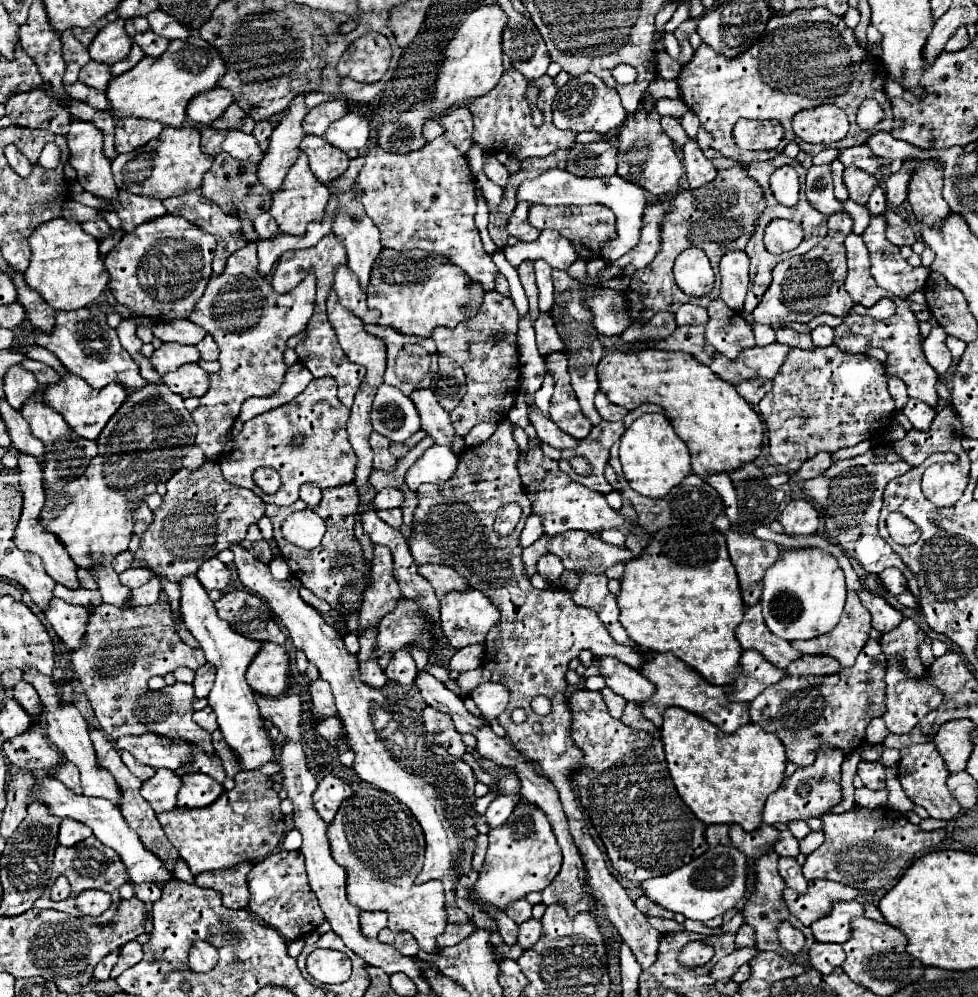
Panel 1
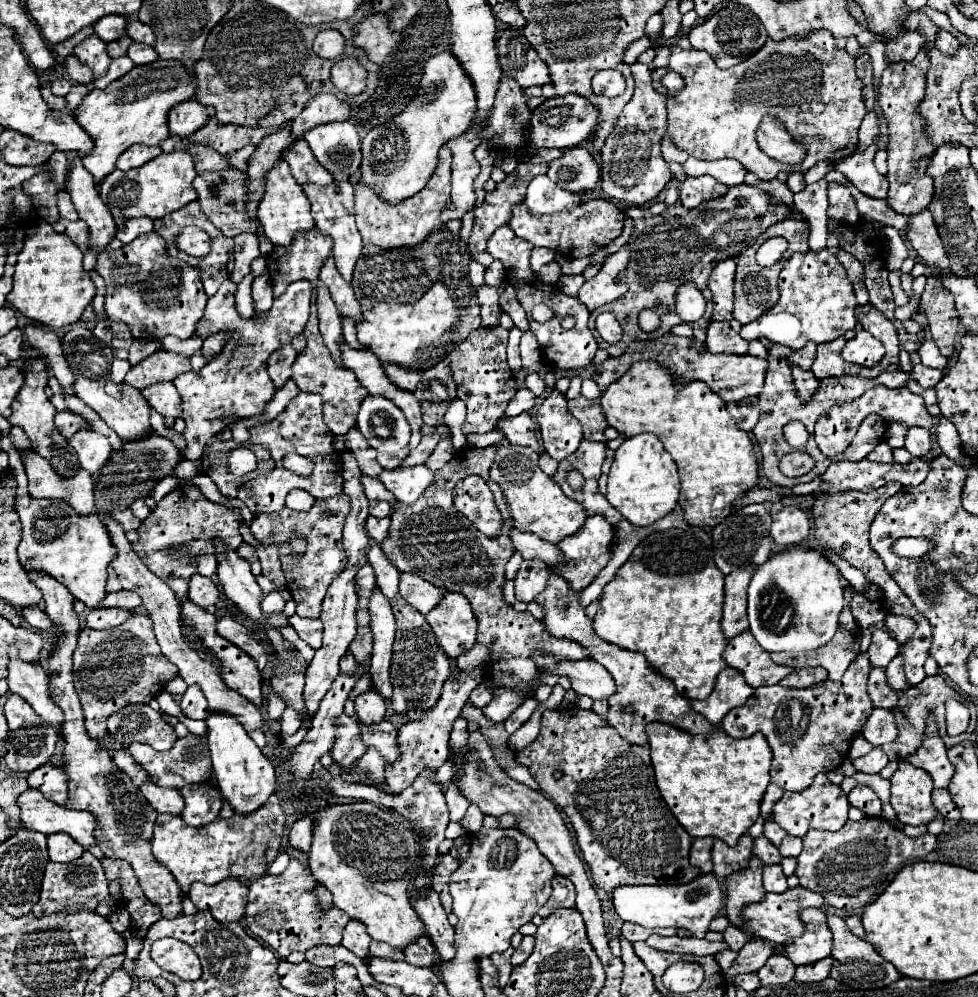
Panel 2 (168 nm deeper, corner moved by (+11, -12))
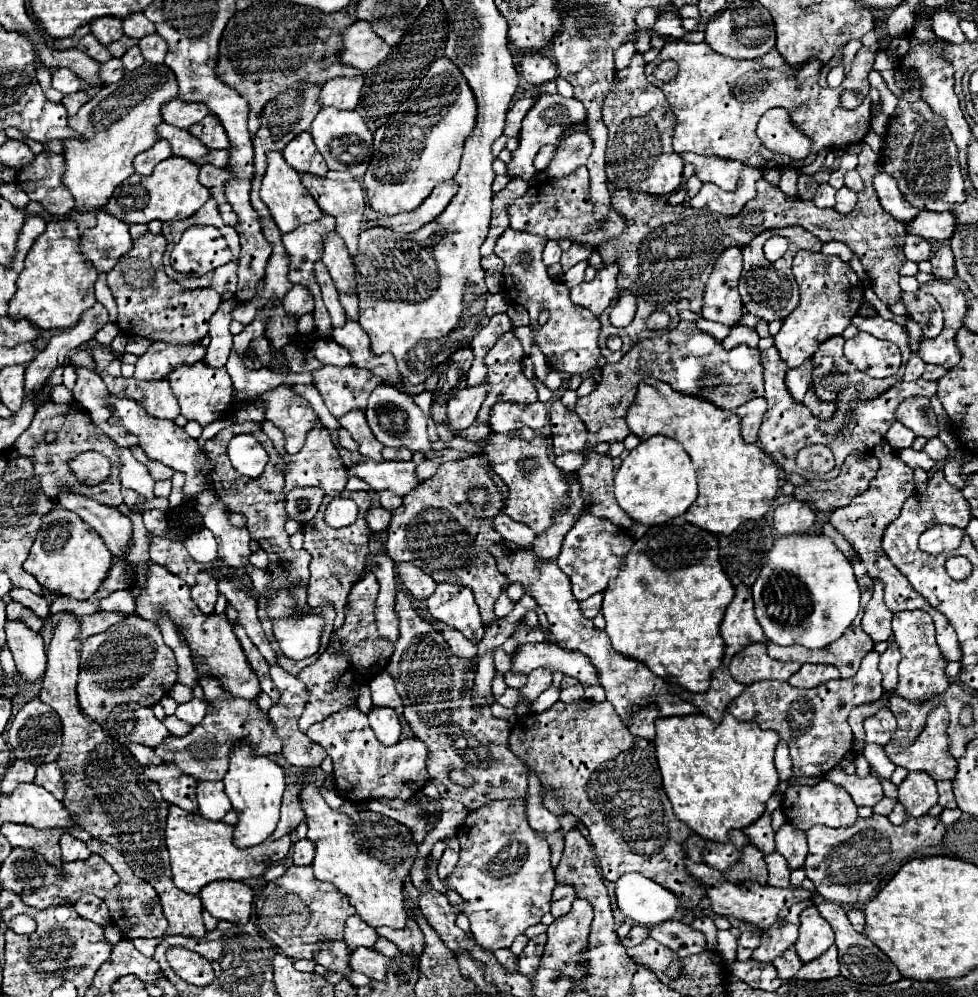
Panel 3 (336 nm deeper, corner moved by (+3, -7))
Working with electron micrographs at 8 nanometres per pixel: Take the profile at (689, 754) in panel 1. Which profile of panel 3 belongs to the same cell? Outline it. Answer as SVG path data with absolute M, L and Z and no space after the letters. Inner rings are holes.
M729 712L717 726L703 714L689 714L659 718L655 720L655 728L657 734L653 742L663 776L663 788L673 804L675 816L685 822L695 834L707 840L727 842L727 832L731 828L745 828L761 818L765 812L765 802L779 784L779 776L773 764L773 752L779 742L779 734L775 730L761 730L757 724L737 720Z

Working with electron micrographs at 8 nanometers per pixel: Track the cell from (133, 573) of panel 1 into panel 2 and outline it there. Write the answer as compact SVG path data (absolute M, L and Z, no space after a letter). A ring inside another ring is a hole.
M117 591L117 593L109 593L103 603L103 607L121 607L121 609L137 609L141 607L141 597L137 597L137 593L131 591Z

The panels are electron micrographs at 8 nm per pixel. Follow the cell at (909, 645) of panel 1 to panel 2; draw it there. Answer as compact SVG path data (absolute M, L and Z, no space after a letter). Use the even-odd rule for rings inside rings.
M881 667L871 669L869 681L867 681L867 691L869 691L873 705L883 707L883 709L893 709L895 701L899 699L899 693L895 689L889 689L885 669L881 669Z

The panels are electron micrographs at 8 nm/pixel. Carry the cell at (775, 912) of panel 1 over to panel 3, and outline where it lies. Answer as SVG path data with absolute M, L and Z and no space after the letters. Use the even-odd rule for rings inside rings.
M747 844L741 852L741 860L737 860L737 864L733 868L723 872L723 876L727 876L731 882L767 884L767 866L765 866L761 850Z

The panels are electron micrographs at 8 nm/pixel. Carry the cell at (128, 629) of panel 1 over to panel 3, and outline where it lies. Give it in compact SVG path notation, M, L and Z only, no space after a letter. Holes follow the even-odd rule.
M131 614L121 624L83 640L79 660L77 700L81 710L95 722L103 722L113 706L135 698L145 698L145 706L155 706L177 682L175 654L163 642L159 626L137 614Z

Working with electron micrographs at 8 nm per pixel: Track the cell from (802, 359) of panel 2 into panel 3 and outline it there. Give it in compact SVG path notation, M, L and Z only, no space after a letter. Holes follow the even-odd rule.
M805 360L799 368L793 368L793 370L787 372L785 386L789 388L789 394L791 394L793 400L803 402L803 396L811 386L811 370L813 370L811 360Z

